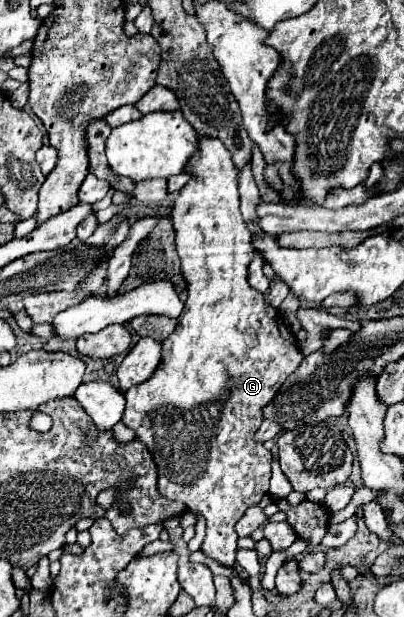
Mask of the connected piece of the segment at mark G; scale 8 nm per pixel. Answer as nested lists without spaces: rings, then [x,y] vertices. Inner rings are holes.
[[[200,138],[200,154],[196,154],[196,158],[192,158],[192,162],[188,162],[188,170],[186,170],[192,178],[190,182],[180,190],[174,210],[172,210],[172,224],[174,224],[174,232],[176,232],[176,248],[178,248],[178,256],[182,260],[182,274],[186,278],[186,290],[188,290],[188,300],[184,304],[182,314],[178,316],[178,326],[176,330],[162,342],[162,360],[160,366],[156,368],[156,374],[152,374],[152,378],[148,378],[148,382],[140,384],[140,386],[132,386],[130,390],[124,392],[126,396],[126,410],[124,410],[124,418],[122,422],[132,428],[136,432],[136,438],[140,442],[144,442],[148,446],[150,452],[154,452],[154,420],[156,420],[156,464],[158,464],[158,490],[164,498],[170,500],[182,500],[188,510],[198,512],[200,516],[206,518],[206,538],[200,546],[200,550],[216,560],[222,566],[228,568],[236,568],[236,532],[234,532],[234,524],[242,518],[242,514],[254,506],[260,504],[260,500],[268,494],[268,482],[270,482],[270,450],[266,450],[260,442],[254,440],[256,430],[260,428],[264,414],[262,408],[274,398],[274,394],[280,390],[280,386],[284,384],[284,380],[300,366],[302,362],[302,352],[296,346],[296,338],[290,332],[290,328],[284,324],[280,312],[276,312],[270,304],[266,304],[264,296],[256,290],[250,288],[248,284],[248,264],[254,258],[254,248],[252,248],[252,234],[248,234],[246,226],[244,226],[244,218],[240,214],[240,198],[238,198],[238,170],[232,162],[232,154],[228,154],[228,148],[216,140],[216,138]]]

